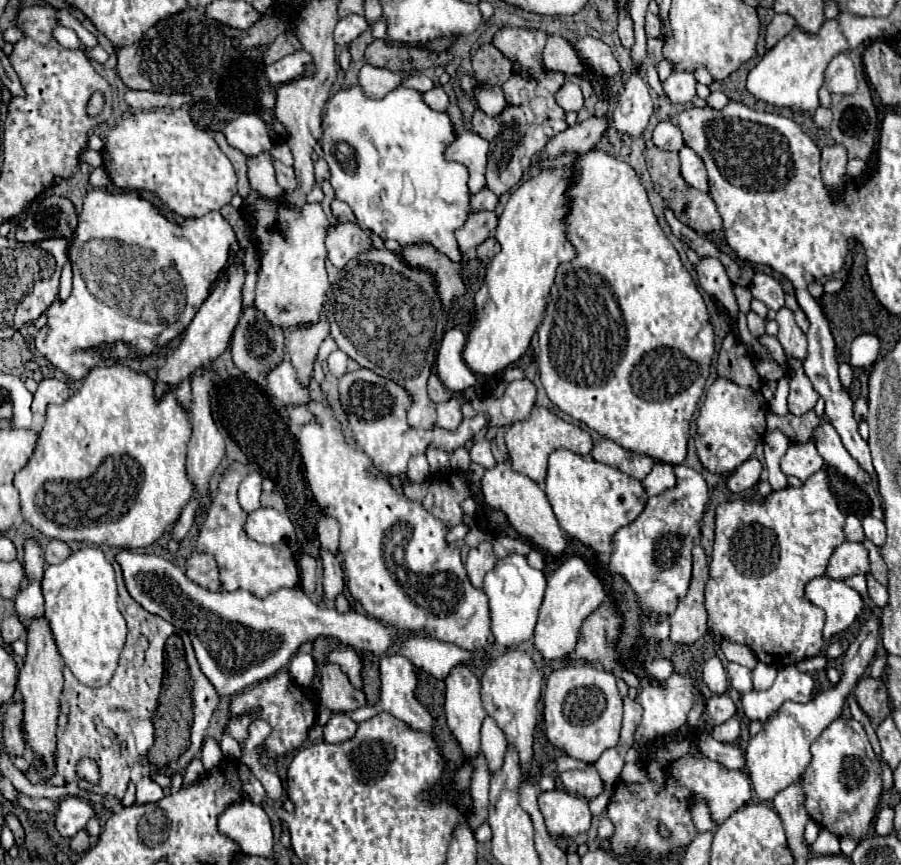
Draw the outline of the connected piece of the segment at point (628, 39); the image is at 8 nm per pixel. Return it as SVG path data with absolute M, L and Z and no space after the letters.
M625 16L625 18L619 20L617 32L619 32L621 44L623 44L625 48L631 48L631 46L633 46L633 20L631 20L631 16Z

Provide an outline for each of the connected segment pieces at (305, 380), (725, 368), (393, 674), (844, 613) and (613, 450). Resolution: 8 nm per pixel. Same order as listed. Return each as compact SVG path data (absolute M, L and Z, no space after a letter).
M325 314L317 324L309 324L309 328L289 328L289 334L285 336L287 356L297 372L297 380L301 386L309 386L317 350L327 336L329 336L329 328Z
M729 334L723 340L723 346L719 350L719 360L717 360L717 374L741 386L761 388L761 378L753 368L753 360L747 354L745 346L735 338L735 334Z
M383 656L379 660L381 672L381 698L375 704L377 714L389 712L405 720L415 730L433 732L431 714L415 698L415 666L403 656Z
M825 576L813 578L805 588L805 596L827 616L823 628L825 640L847 630L857 620L863 608L863 598L857 592L853 592L845 582L825 580Z
M603 438L599 444L595 444L595 448L591 450L591 458L601 462L601 464L607 464L611 468L625 472L635 480L643 480L655 464L653 458L629 452L629 450L621 448L619 444L615 444L613 440L607 440L607 438Z

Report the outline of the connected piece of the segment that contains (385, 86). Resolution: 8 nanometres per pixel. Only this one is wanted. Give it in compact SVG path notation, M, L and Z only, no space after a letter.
M365 64L357 74L357 82L365 92L365 96L375 100L395 90L403 78L405 74L401 72L385 72L385 68L373 68L371 64Z

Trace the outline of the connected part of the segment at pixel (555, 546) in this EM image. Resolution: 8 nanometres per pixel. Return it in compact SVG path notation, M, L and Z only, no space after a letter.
M509 458L495 464L493 470L487 470L485 476L483 476L481 486L483 486L483 496L485 496L487 506L493 508L493 510L505 512L509 524L515 528L515 532L521 538L533 542L533 546L551 554L553 558L563 554L563 550L567 548L567 536L559 528L559 522L557 522L557 518L551 510L551 504L549 504L545 492L533 480L529 480L527 476L521 476L519 472L513 472L513 468L509 464Z

